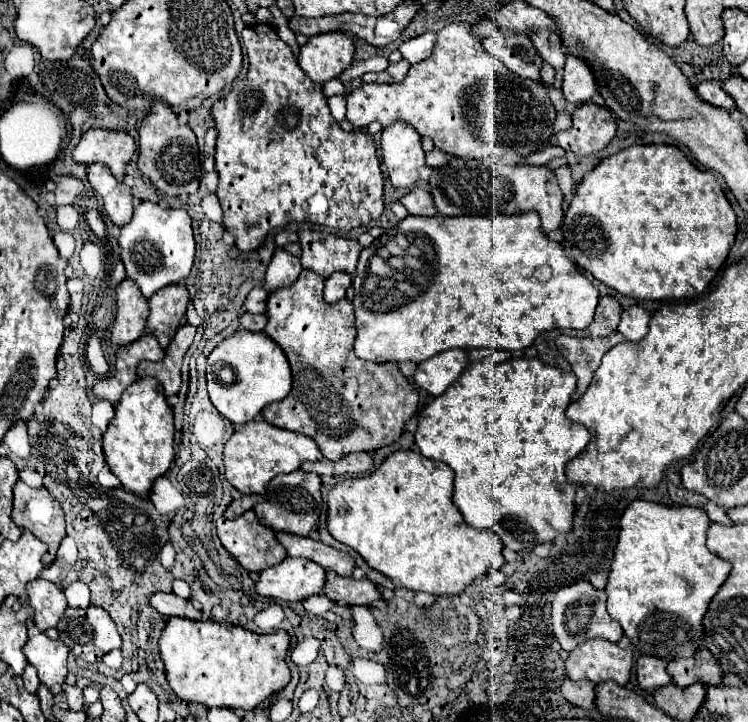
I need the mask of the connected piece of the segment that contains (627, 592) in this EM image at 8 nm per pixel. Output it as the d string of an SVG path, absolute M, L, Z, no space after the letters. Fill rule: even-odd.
M636 500L624 510L620 518L618 544L614 548L614 560L606 584L608 614L616 622L620 622L624 634L642 654L658 658L680 658L694 656L694 652L702 646L702 618L708 610L712 596L718 592L732 570L726 560L714 556L706 548L708 526L708 514L700 508L690 506L670 508L646 500Z

